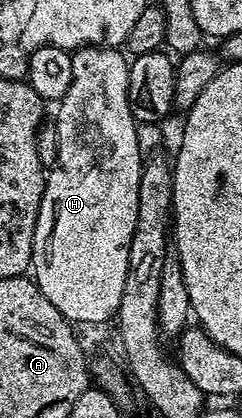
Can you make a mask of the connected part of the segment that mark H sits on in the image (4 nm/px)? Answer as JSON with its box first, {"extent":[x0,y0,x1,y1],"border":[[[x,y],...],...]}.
{"extent":[31,46,143,324],"border":[[[81,46],[72,51],[71,84],[67,92],[60,98],[57,107],[57,165],[48,171],[43,188],[43,196],[39,204],[39,216],[35,220],[35,236],[33,237],[33,260],[31,277],[37,287],[59,308],[59,312],[70,324],[77,322],[105,322],[116,315],[119,300],[123,300],[123,284],[127,280],[127,252],[131,244],[131,236],[135,236],[135,216],[139,216],[139,176],[143,165],[143,153],[136,139],[137,121],[133,118],[129,103],[129,64],[130,59],[113,46]]]}

